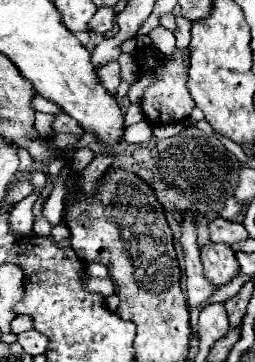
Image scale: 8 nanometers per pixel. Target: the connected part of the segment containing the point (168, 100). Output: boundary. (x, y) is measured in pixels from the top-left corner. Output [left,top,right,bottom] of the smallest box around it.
[136,46,196,124]

